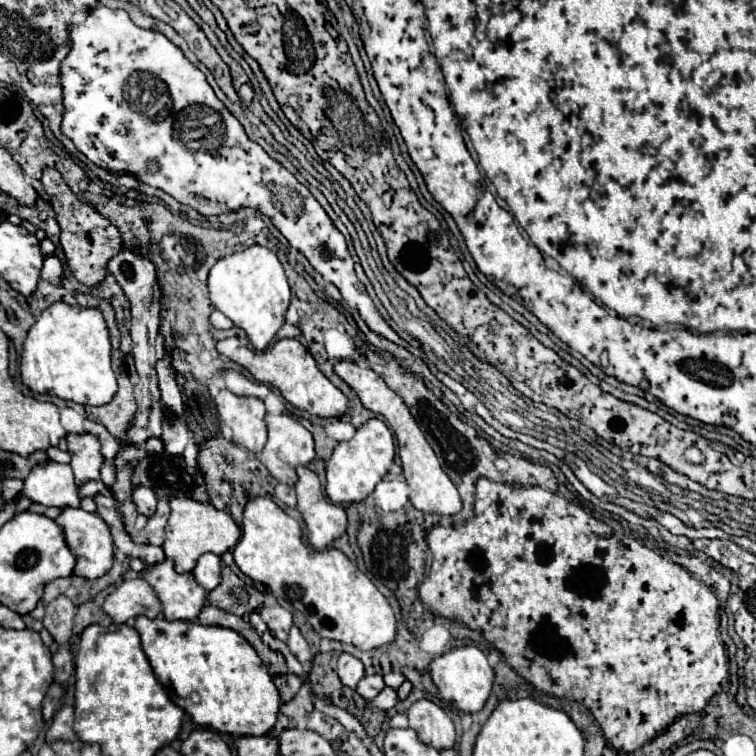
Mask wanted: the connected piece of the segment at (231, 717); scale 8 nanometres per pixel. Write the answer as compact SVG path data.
M136 618L142 650L168 696L200 726L232 736L264 736L278 718L280 696L260 656L230 628L202 626L190 620Z

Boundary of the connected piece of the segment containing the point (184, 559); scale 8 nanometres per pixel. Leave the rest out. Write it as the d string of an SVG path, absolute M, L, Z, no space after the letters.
M170 498L170 520L166 524L166 542L162 544L162 550L166 558L174 560L176 572L192 572L196 566L196 560L206 554L218 554L222 556L226 550L234 548L240 540L240 528L230 518L230 514L216 510L210 502L196 502L192 498Z

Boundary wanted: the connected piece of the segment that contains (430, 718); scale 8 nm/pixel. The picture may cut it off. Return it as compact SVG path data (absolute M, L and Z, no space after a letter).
M418 700L408 712L410 728L414 728L420 740L436 750L454 746L454 724L450 716L430 700Z

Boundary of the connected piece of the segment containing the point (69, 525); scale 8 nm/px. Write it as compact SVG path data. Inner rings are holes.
M62 508L62 512L56 518L56 524L62 528L64 540L70 546L70 550L76 556L74 574L84 578L100 578L112 568L112 554L114 554L114 542L108 532L108 526L90 512L84 512L82 508Z

